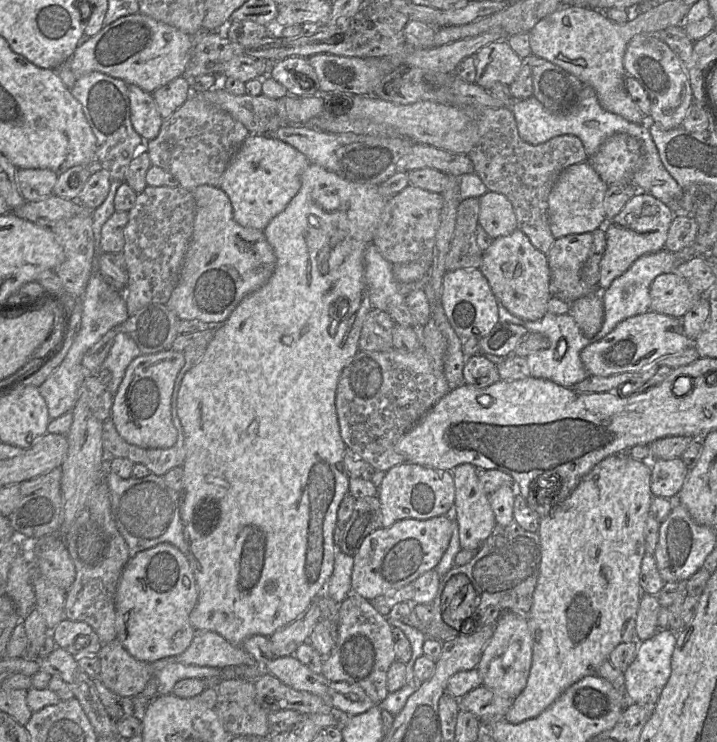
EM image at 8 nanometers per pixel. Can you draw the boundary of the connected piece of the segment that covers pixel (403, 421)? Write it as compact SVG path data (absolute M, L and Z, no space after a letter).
M419 347L411 352L399 351L395 348L388 351L359 350L342 369L336 388L335 408L340 436L346 447L350 448L362 460L370 464L375 470L386 472L393 466L406 462L404 456L397 451L397 442L399 439L406 434L449 390L444 371L435 370L432 367L430 358L423 347Z

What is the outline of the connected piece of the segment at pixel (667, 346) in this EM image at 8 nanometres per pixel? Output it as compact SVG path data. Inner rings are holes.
M649 310L621 321L605 337L587 345L581 351L581 360L589 375L607 377L636 372L657 359L683 351L693 343L684 333L682 318Z

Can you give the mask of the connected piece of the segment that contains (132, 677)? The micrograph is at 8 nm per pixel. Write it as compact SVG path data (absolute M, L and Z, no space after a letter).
M118 639L102 645L98 658L99 680L119 696L133 698L139 695L153 678L150 663L132 657Z

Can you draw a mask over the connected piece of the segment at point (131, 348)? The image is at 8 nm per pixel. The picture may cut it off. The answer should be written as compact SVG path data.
M120 332L115 336L113 345L100 366L100 369L107 369L112 374L112 379L107 385L113 396L118 390L128 365L139 355L141 352L138 345L128 334Z

